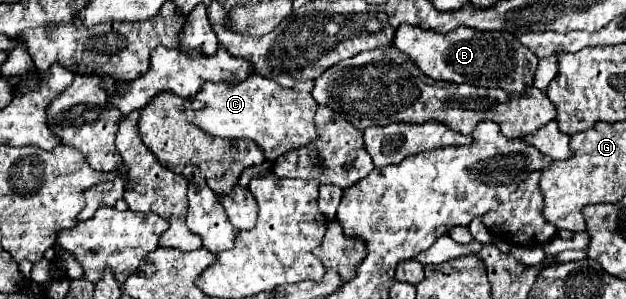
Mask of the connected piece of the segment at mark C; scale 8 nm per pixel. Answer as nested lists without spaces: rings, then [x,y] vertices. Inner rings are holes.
[[[253,72],[247,80],[237,84],[203,84],[195,98],[191,98],[201,102],[203,108],[187,108],[185,114],[187,120],[191,120],[191,124],[197,124],[197,128],[203,128],[203,132],[211,136],[249,138],[263,150],[265,160],[273,162],[277,156],[315,140],[317,132],[313,116],[317,110],[317,102],[311,96],[311,88],[313,80],[299,82],[293,88],[281,88],[273,80]]]

